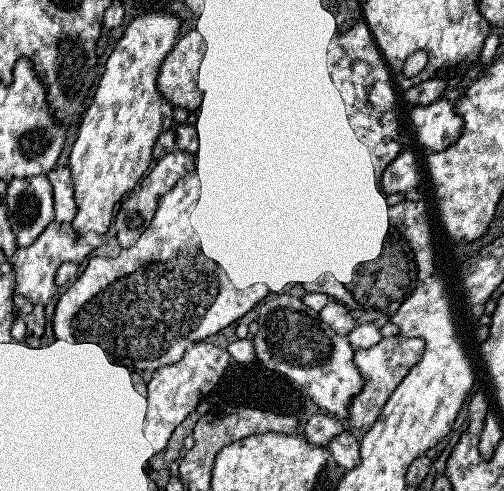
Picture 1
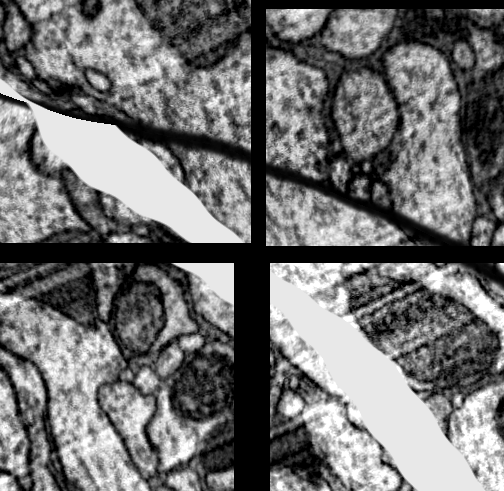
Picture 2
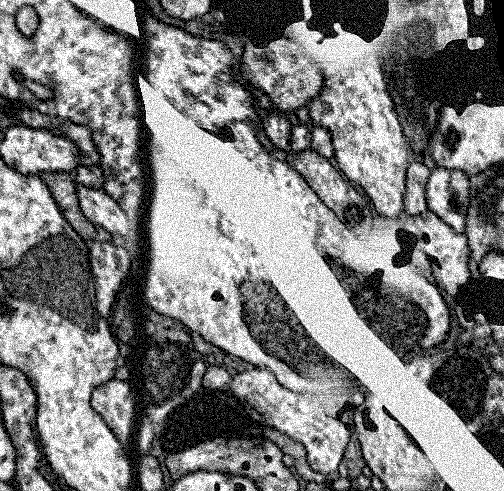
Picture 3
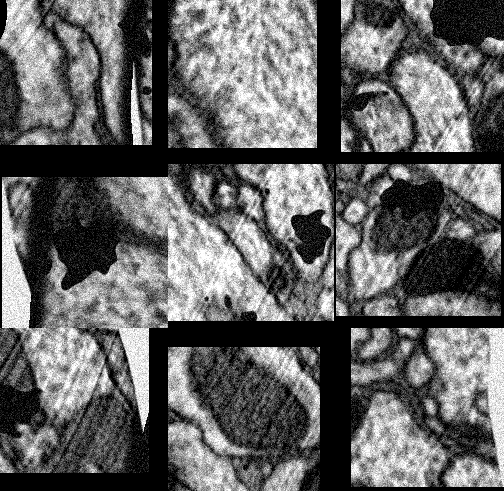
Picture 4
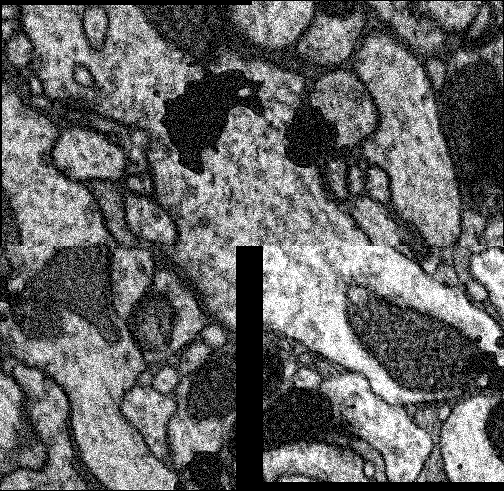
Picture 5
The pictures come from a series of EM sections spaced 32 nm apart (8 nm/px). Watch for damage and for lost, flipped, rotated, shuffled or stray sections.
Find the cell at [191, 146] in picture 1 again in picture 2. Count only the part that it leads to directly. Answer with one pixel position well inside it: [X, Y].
[360, 187]

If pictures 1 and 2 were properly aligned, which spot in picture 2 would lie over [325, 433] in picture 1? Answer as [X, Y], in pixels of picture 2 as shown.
[184, 487]

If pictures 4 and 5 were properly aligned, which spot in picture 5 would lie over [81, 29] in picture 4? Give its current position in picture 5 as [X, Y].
[42, 370]

